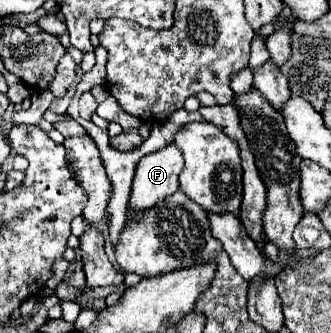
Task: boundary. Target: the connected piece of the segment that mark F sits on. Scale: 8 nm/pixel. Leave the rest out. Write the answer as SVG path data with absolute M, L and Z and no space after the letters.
M175 143L145 155L137 163L133 179L131 199L127 205L127 217L133 219L137 213L151 209L157 201L173 195L179 187L179 173L183 171L183 155Z

